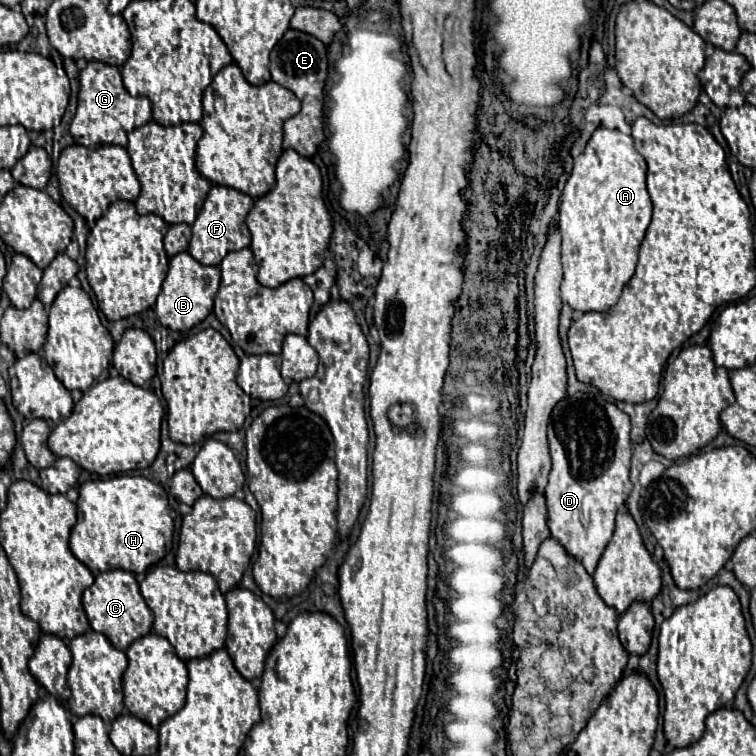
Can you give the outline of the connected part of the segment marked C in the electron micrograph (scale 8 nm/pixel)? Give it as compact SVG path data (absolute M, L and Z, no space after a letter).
M111 569L99 573L95 577L95 583L83 591L83 607L91 627L103 633L121 651L125 651L135 639L147 635L153 627L153 613L141 597L135 575L123 569Z

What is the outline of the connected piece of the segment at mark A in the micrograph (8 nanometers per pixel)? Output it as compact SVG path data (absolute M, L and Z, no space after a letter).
M597 127L589 137L585 151L575 159L573 171L559 203L559 231L563 237L563 281L561 299L575 311L609 311L621 297L621 289L633 277L637 251L651 221L651 199L645 185L647 163L633 145L633 139L617 129Z

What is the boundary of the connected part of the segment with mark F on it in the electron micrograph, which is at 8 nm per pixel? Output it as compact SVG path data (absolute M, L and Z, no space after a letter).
M213 185L193 227L193 237L189 241L189 253L203 265L219 265L221 259L229 251L237 251L243 247L249 247L251 235L245 225L245 217L253 207L253 199L237 189L223 187L223 185Z

